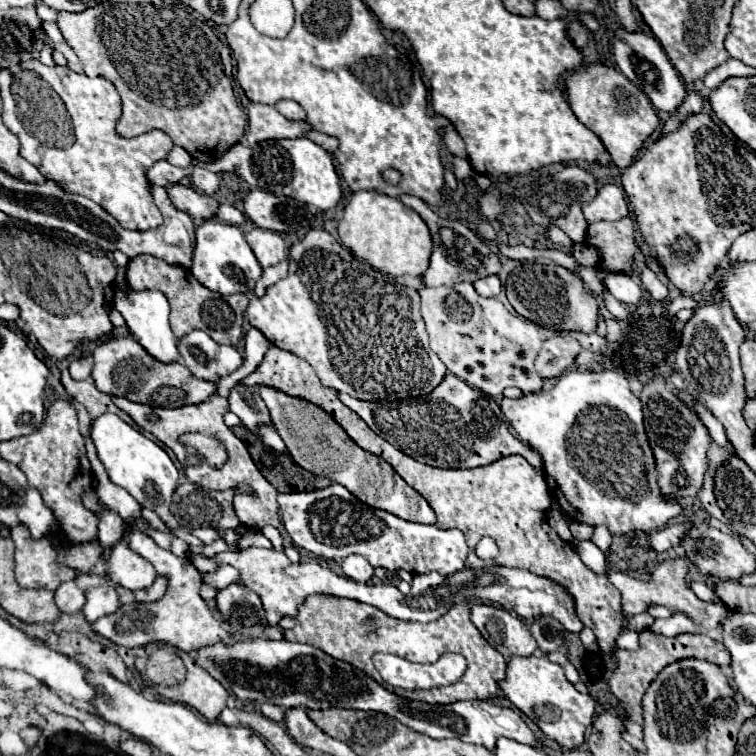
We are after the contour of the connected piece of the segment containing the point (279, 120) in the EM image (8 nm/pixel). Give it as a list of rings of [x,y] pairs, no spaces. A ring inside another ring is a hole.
[[[248,104],[248,124],[250,130],[240,138],[244,146],[254,146],[262,140],[276,140],[276,138],[298,138],[304,136],[306,130],[312,126],[308,122],[292,122],[278,114],[268,104]]]

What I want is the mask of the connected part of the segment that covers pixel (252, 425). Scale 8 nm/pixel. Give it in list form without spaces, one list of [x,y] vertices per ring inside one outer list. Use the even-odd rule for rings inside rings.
[[[238,384],[232,388],[228,402],[230,402],[230,410],[242,420],[242,424],[250,432],[256,434],[262,424],[272,428],[274,422],[270,420],[270,412],[268,412],[268,408],[256,388],[246,388],[246,386]]]

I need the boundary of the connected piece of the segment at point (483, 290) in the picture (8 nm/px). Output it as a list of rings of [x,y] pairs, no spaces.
[[[488,276],[488,278],[482,278],[482,280],[476,280],[474,282],[474,288],[480,296],[498,296],[500,294],[500,280],[498,276]]]

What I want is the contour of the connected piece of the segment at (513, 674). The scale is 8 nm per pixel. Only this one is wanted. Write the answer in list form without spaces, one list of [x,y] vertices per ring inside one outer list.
[[[546,656],[536,658],[510,658],[506,668],[506,678],[498,682],[502,694],[524,712],[546,738],[554,740],[558,746],[566,750],[580,748],[586,740],[586,732],[594,720],[594,698],[590,694],[580,694],[574,684],[566,680],[564,668],[560,664],[550,662]]]

